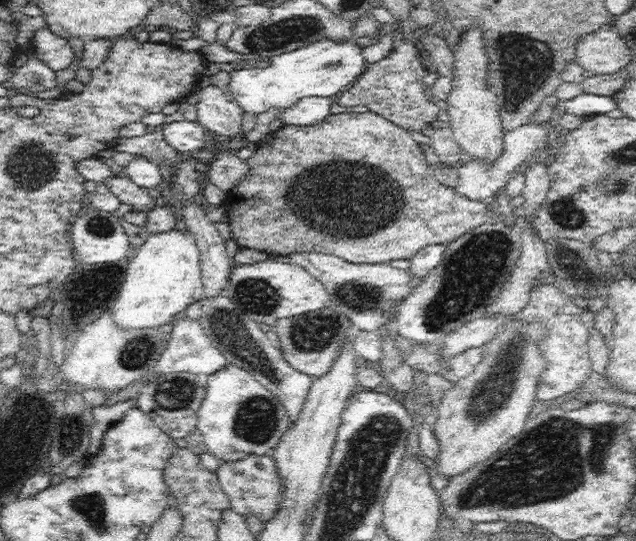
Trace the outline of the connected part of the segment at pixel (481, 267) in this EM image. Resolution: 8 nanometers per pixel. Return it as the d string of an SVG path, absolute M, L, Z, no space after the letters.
M524 206L515 209L518 220L514 225L506 225L500 222L488 222L470 230L457 240L448 244L443 255L443 260L432 270L412 292L406 296L396 307L397 316L394 324L398 334L413 344L441 345L445 336L462 326L466 321L471 321L484 316L487 308L498 298L504 284L510 280L516 263L521 256L522 228L526 226Z

